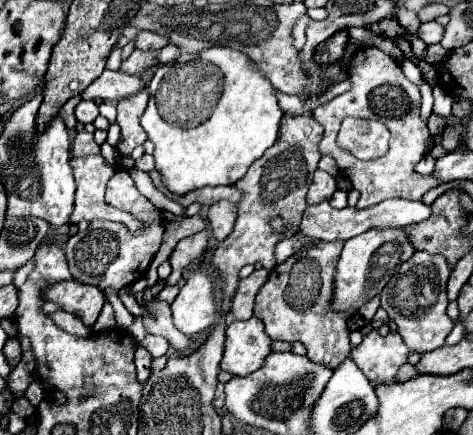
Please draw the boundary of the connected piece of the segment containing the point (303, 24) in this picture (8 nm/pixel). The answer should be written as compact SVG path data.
M304 15L294 25L294 45L296 45L296 49L300 49L304 45L302 41L306 41L306 27L308 27L308 23L310 23L310 17Z

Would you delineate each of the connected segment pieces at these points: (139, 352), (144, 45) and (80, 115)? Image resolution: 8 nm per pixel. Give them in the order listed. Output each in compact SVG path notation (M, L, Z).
M138 345L138 347L136 347L136 369L138 369L138 379L140 379L142 383L148 379L150 363L152 363L150 353L148 353L142 345Z
M140 31L136 37L136 47L138 49L162 49L170 41L162 33L150 33L150 31Z
M80 101L76 105L76 119L80 123L94 123L98 117L98 105L94 101Z

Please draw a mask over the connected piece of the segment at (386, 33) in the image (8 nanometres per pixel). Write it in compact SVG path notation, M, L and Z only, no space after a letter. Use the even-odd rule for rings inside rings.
M386 19L386 21L374 23L374 25L370 25L370 29L372 29L376 35L380 35L380 37L396 37L396 35L404 35L404 37L408 37L406 31L398 25L396 19Z

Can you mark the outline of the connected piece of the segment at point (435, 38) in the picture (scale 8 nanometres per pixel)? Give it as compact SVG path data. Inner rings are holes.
M438 21L422 23L420 29L418 29L418 37L420 37L426 45L440 43L440 37L444 37L444 27L442 27Z

